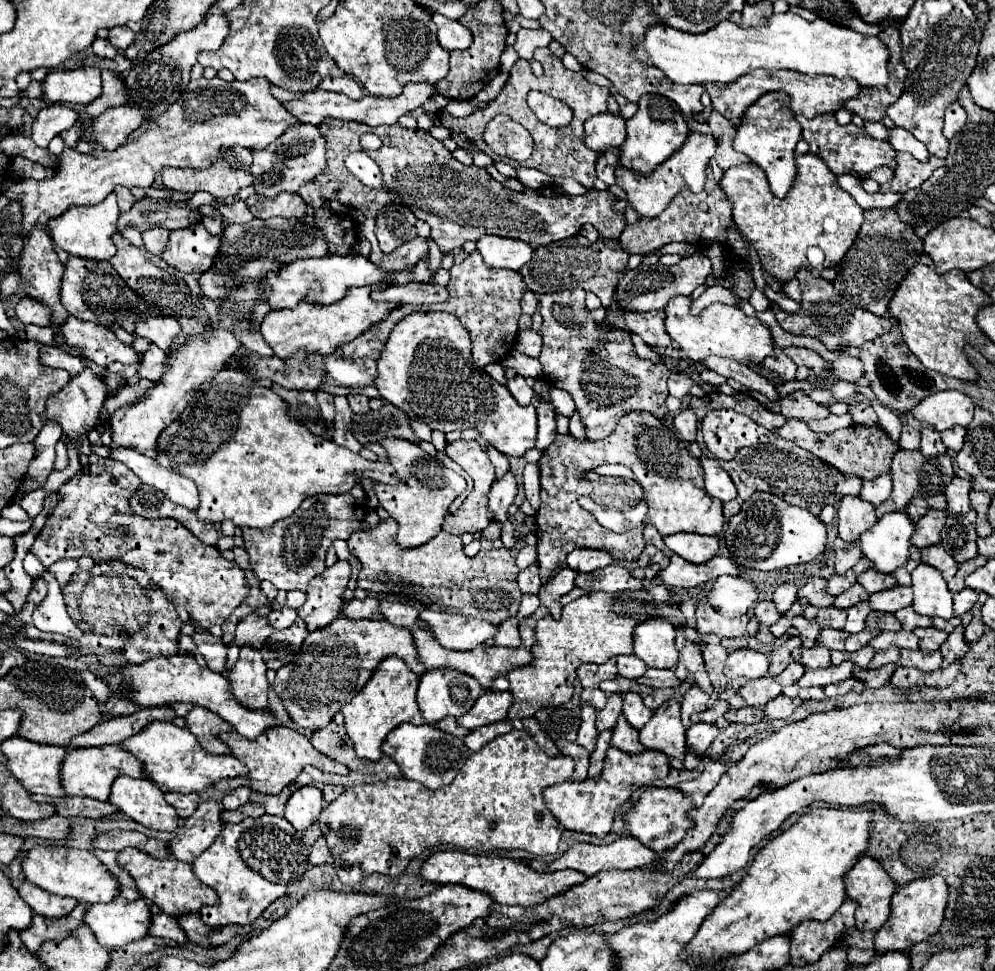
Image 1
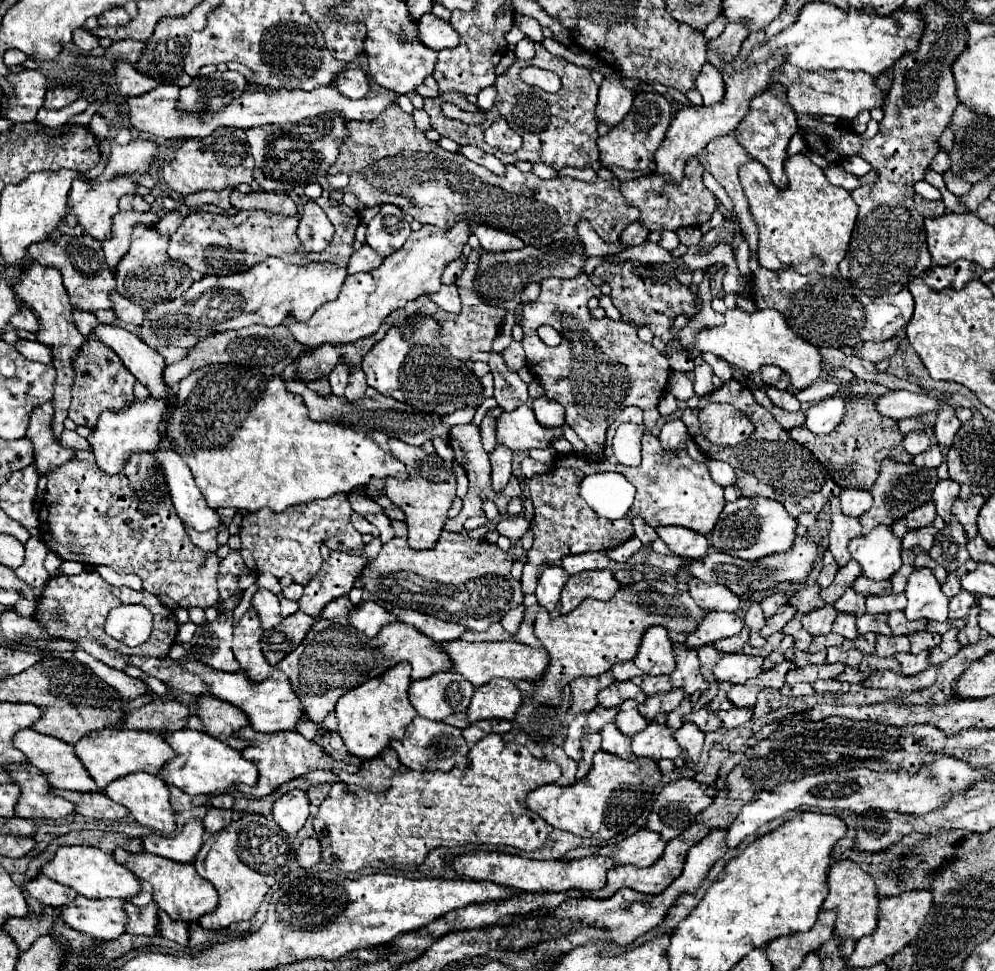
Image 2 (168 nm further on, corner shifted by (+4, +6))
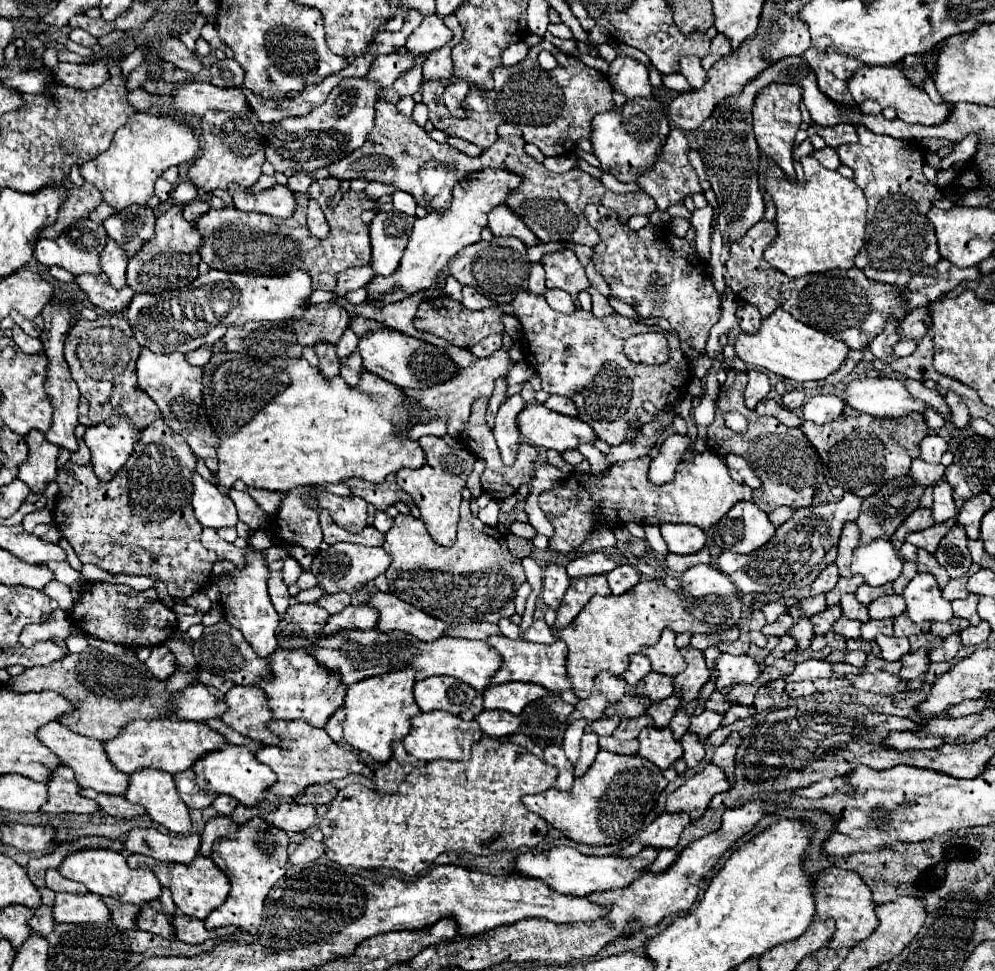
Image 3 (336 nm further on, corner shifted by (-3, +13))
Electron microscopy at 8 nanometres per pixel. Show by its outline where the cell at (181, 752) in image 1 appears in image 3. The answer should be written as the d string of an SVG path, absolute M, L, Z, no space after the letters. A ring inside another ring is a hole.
M227 744L219 752L209 752L207 756L203 756L201 760L195 762L193 770L195 770L195 776L197 776L199 788L203 788L207 792L213 792L213 794L233 796L243 806L261 804L267 798L269 786L275 784L273 770L269 770L269 766L261 764L247 748L235 746L235 744Z

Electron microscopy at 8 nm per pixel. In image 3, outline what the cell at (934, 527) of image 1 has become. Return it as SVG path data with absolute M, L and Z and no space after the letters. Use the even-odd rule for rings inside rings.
M943 522L943 524L935 524L933 528L927 528L927 530L921 530L921 532L911 532L907 534L905 542L917 546L917 548L925 548L929 554L933 554L939 546L939 540L949 532L949 524Z

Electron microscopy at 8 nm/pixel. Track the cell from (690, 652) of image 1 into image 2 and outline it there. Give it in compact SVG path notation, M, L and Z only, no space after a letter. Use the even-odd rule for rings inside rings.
M678 643L674 653L676 653L676 669L670 675L672 687L674 689L682 687L686 693L708 689L708 681L704 681L704 677L700 673L700 663L696 657L696 651Z

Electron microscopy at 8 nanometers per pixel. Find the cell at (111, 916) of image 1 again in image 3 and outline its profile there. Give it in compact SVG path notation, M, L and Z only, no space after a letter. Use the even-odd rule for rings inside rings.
M55 894L53 922L57 924L83 924L83 922L109 922L109 910L97 894Z

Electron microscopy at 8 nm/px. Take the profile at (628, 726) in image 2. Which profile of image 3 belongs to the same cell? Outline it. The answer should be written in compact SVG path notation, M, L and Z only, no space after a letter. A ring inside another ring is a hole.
M639 716L639 718L633 718L633 720L623 720L617 726L617 730L613 732L613 738L617 738L617 740L633 740L633 738L637 738L639 730L645 728L645 726L653 726L649 716Z

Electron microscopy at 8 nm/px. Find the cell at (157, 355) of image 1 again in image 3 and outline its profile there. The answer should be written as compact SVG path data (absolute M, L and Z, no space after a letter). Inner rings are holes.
M201 346L199 350L195 352L189 352L187 354L187 360L193 364L193 366L205 366L209 362L209 358L213 356L213 350L211 346Z

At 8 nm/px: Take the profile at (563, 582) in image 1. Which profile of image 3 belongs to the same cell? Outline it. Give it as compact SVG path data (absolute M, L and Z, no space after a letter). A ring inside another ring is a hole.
M549 564L543 574L543 594L541 594L543 602L549 608L557 610L567 586L569 586L569 576L565 574L565 566L563 564Z

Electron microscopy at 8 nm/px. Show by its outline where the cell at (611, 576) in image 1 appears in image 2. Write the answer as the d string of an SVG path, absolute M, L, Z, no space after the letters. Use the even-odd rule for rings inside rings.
M596 569L592 573L576 573L566 581L562 589L562 599L560 599L562 613L572 611L586 597L608 601L616 593L616 589L620 589L620 583L616 581L610 569L602 569L602 571Z

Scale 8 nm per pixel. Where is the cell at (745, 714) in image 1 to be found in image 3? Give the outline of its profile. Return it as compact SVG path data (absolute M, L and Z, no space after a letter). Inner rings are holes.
M735 704L735 706L731 706L731 708L727 710L727 714L723 716L723 724L727 726L727 724L733 724L735 720L749 718L749 716L753 716L753 714L755 714L755 708L753 708L753 706L739 706L739 704Z

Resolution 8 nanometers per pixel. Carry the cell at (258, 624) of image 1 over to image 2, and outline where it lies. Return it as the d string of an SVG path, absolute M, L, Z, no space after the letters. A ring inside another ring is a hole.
M258 589L254 593L252 609L258 613L262 629L274 629L282 621L280 601L278 601L278 597L274 593L270 593L266 589Z

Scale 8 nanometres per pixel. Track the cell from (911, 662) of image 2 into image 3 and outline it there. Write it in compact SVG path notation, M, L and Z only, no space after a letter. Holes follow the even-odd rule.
M919 648L917 652L909 652L901 658L901 672L899 672L899 678L901 680L913 680L913 678L919 678L921 674L925 674L925 670L929 668L929 656L927 656L927 650L925 648Z

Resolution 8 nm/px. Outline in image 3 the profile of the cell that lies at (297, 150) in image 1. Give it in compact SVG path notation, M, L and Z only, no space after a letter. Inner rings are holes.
M343 78L343 82L331 90L327 100L309 114L263 124L267 160L277 172L295 168L297 172L309 174L349 156L363 146L367 134L375 126L375 102L381 98L381 90L383 86L367 82L365 78Z

